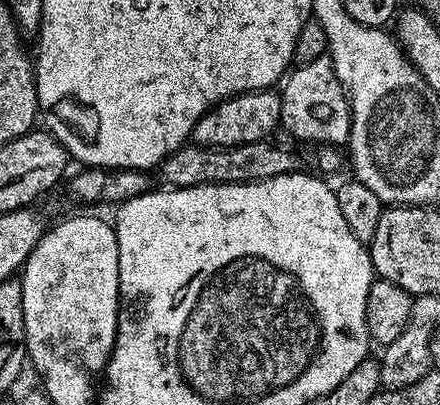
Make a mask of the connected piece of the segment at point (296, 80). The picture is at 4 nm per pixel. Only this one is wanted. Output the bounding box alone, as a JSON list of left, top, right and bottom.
[279,58,351,145]

